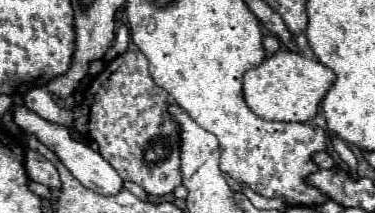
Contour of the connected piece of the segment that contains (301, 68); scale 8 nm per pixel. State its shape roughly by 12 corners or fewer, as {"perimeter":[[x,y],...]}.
{"perimeter":[[271,54],[243,78],[263,120],[309,122],[335,82],[319,60]]}

